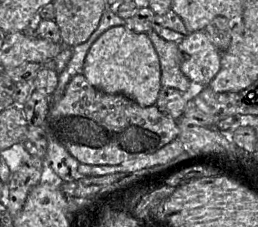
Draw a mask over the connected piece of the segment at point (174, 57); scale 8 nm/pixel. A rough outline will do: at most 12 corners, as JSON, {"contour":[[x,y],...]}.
{"contour":[[146,34],[159,57],[161,86],[185,92],[178,43]]}

